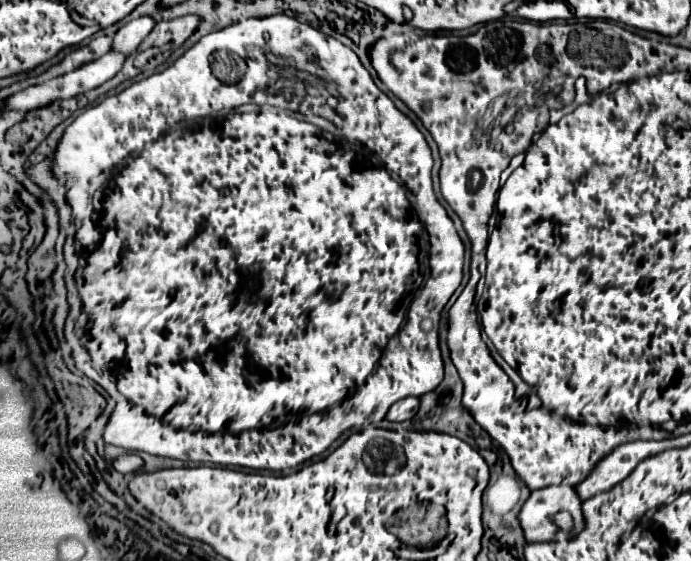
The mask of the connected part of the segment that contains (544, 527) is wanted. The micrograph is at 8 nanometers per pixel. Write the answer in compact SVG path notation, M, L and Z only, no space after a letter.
M548 486L534 490L520 510L520 524L528 542L558 542L562 540L562 530L552 522L552 516L566 510L574 516L576 534L586 528L582 516L582 500L572 486Z

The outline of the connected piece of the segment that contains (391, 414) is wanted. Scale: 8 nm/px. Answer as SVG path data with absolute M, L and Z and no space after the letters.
M402 398L402 402L396 402L394 406L390 406L386 420L390 422L404 422L404 420L412 420L418 412L418 398Z

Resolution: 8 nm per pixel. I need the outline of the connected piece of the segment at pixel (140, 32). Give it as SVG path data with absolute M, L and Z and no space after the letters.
M140 16L136 20L130 20L126 26L122 26L112 38L114 38L114 44L112 44L112 50L122 50L122 54L132 56L138 46L142 44L142 40L152 32L156 20L152 16Z

